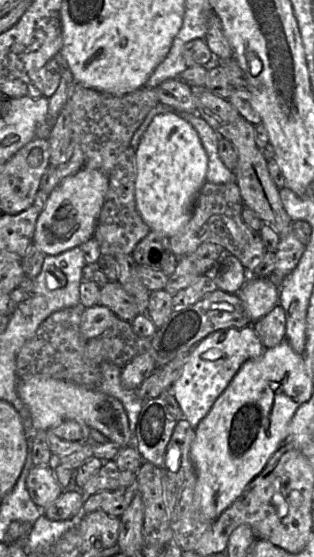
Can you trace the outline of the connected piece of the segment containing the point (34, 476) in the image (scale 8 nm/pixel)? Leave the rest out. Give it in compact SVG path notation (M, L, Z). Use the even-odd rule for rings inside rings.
M34 466L26 479L26 488L31 500L40 509L53 503L64 491L50 466Z

